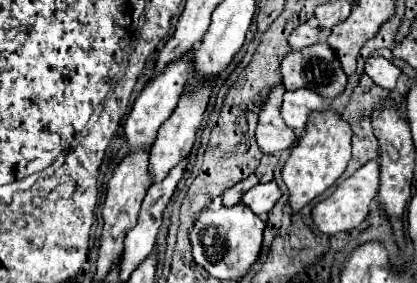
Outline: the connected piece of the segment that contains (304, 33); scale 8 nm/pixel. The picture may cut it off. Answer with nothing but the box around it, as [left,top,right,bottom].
[290,25,322,49]

